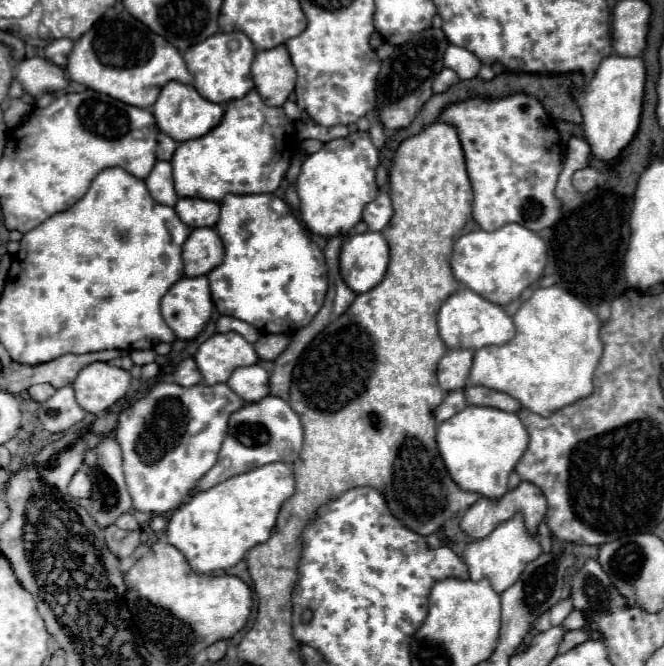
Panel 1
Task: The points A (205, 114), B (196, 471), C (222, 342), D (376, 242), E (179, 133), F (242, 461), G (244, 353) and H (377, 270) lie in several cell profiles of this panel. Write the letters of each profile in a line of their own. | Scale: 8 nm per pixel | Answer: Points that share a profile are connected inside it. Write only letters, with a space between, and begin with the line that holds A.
A E
B
C G
D H
F

